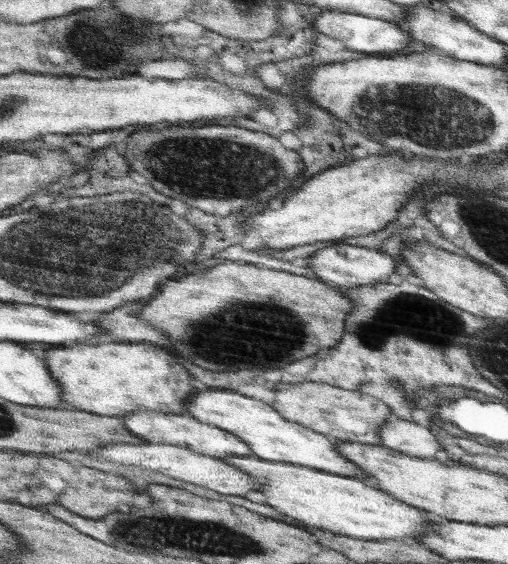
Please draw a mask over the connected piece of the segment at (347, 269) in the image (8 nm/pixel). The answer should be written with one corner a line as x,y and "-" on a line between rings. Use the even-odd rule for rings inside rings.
338,242
332,247
311,253
309,262
311,262
313,272
317,274
316,279
333,286
347,288
389,283
389,277
395,273
395,269
399,265
399,259
395,259
391,255
380,253
375,249
367,249
367,247

